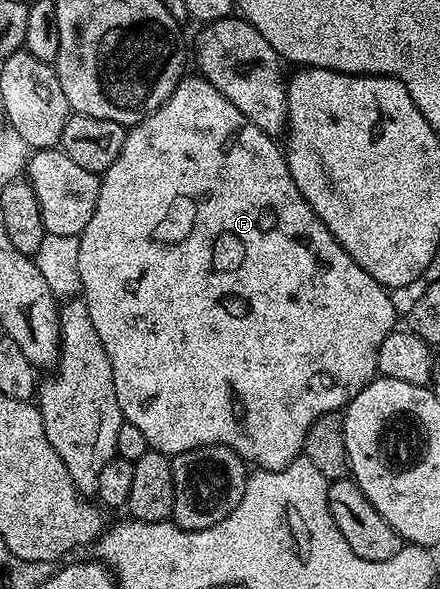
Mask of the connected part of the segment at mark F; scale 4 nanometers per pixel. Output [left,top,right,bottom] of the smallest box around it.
[78,76,398,470]

